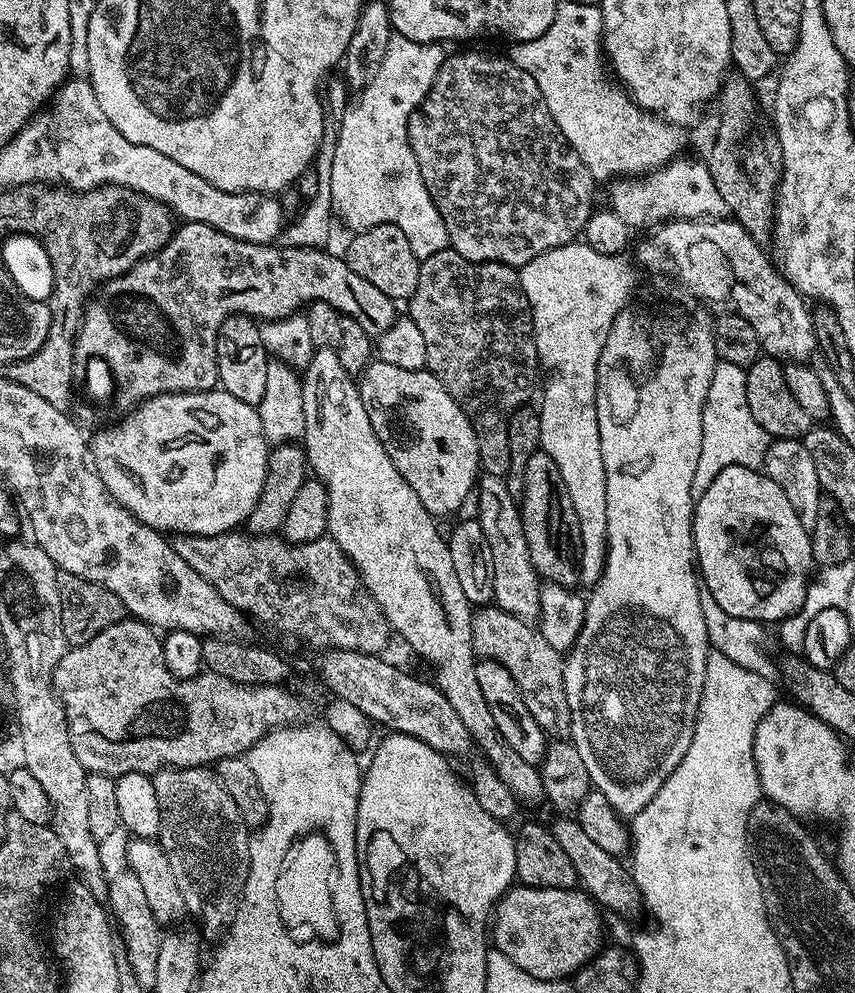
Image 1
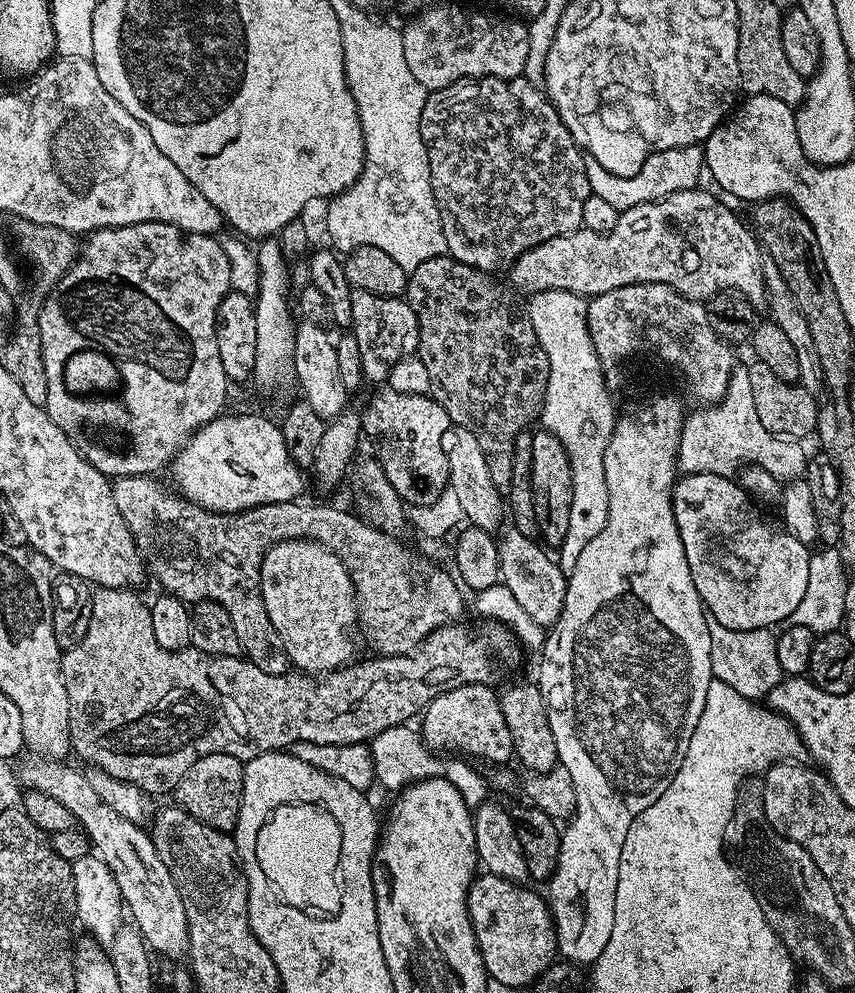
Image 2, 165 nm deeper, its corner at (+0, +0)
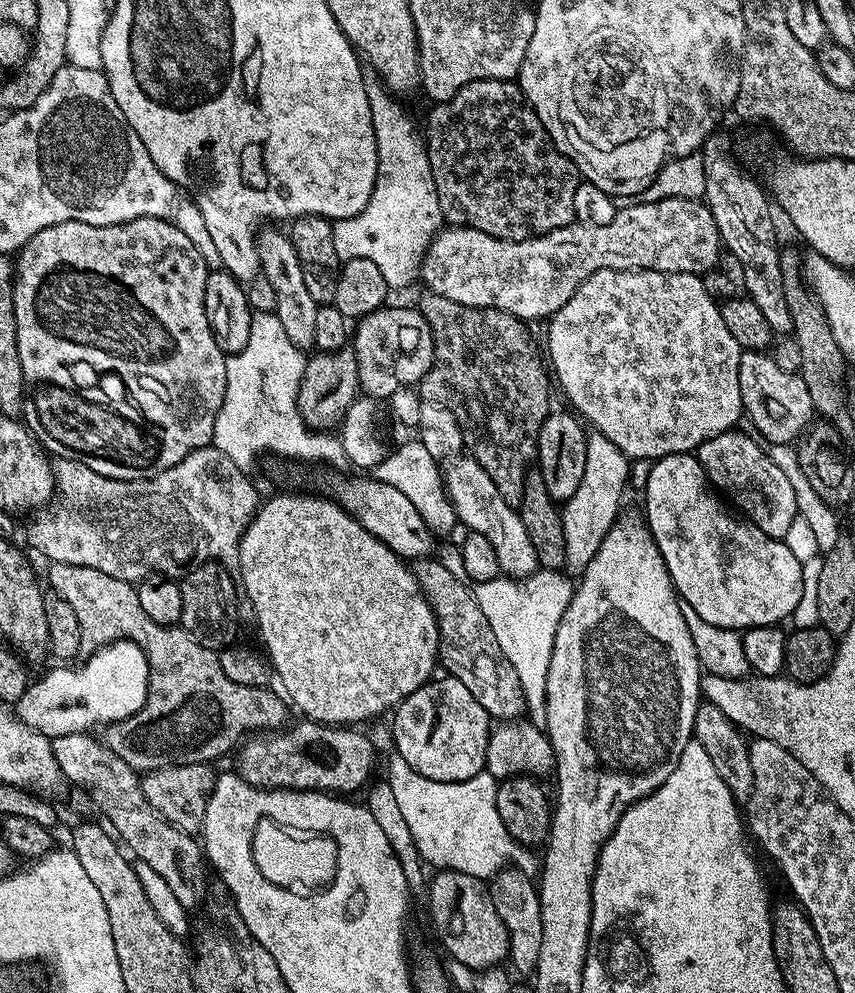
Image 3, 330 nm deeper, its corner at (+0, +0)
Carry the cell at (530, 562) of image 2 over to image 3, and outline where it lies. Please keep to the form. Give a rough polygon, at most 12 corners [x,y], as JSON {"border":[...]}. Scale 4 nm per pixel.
{"border":[[446,472],[457,521],[482,534],[509,578],[537,575],[534,542],[490,474]]}

